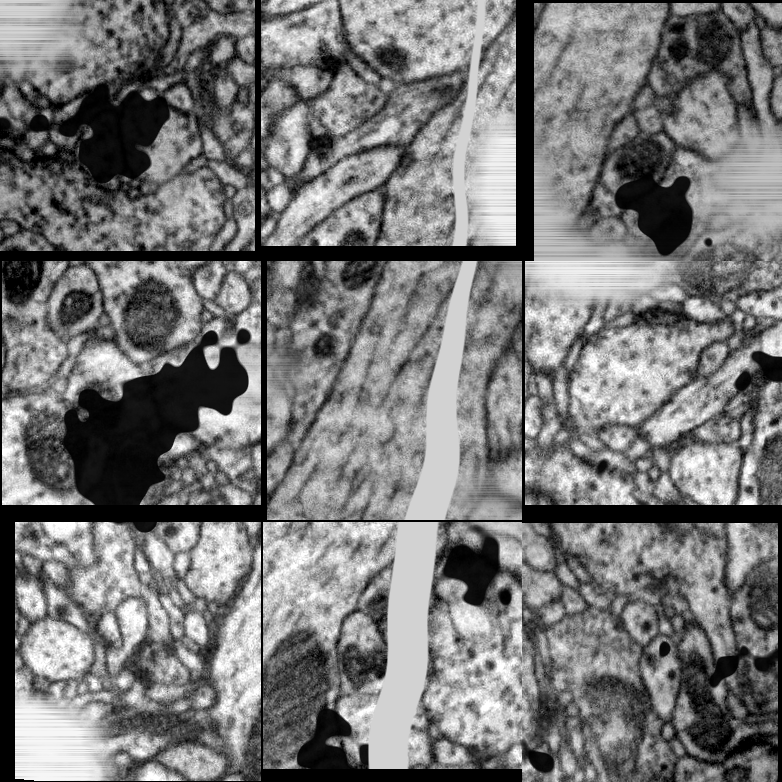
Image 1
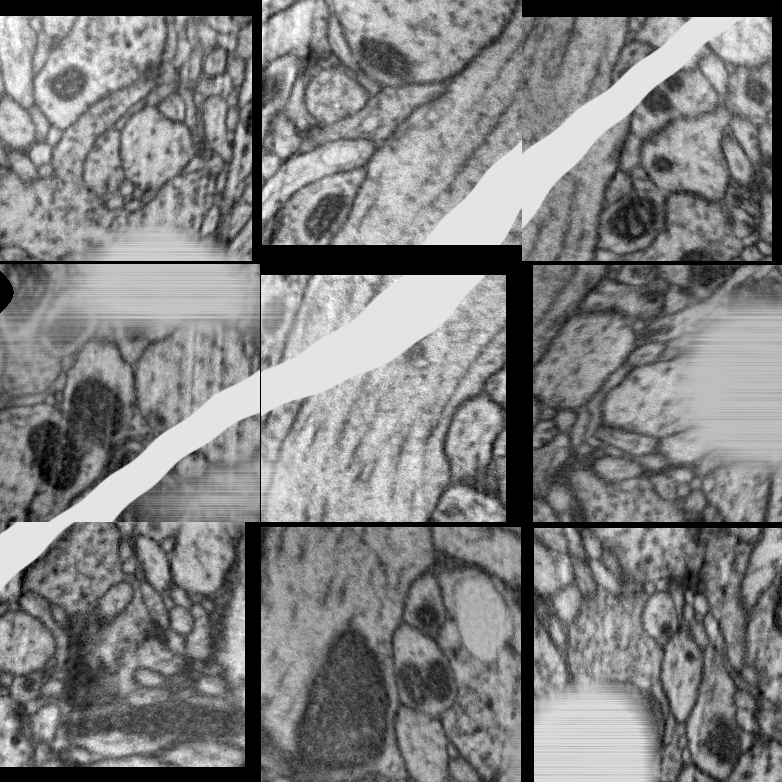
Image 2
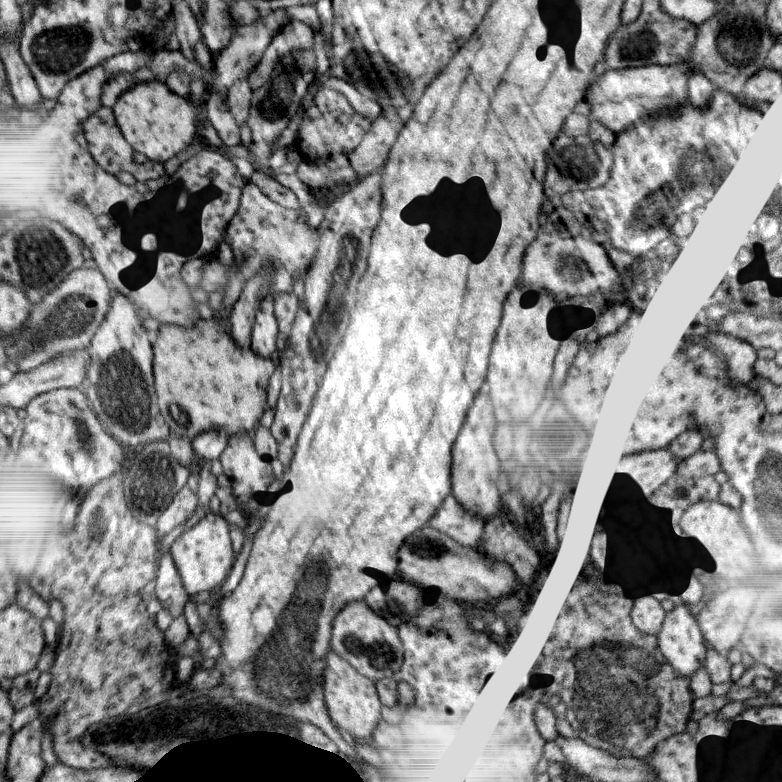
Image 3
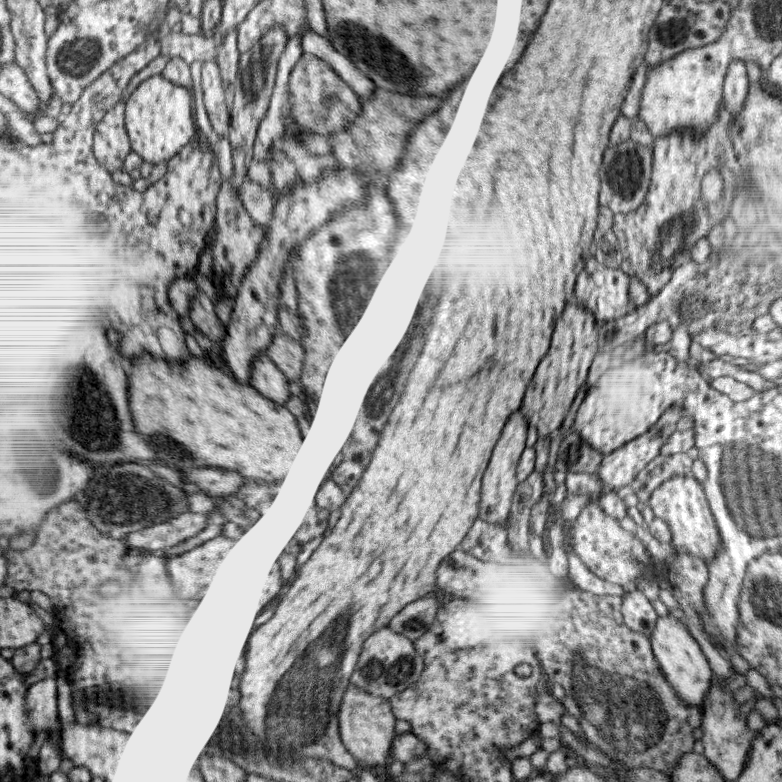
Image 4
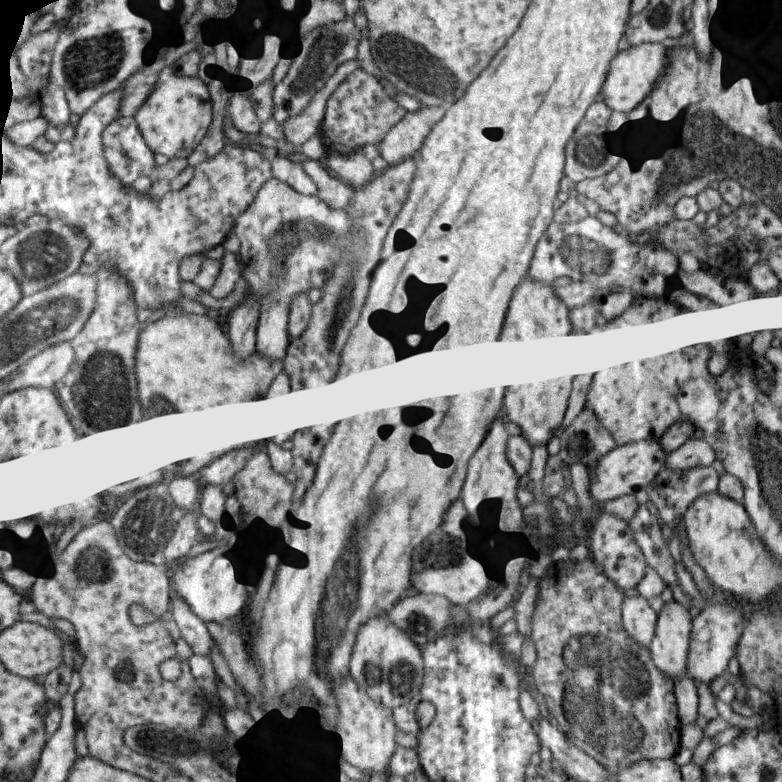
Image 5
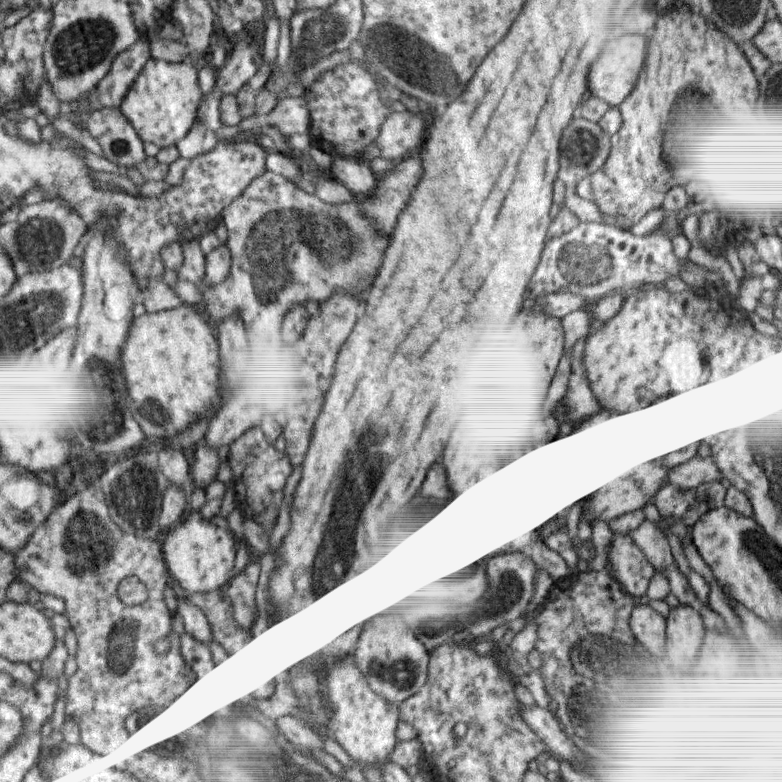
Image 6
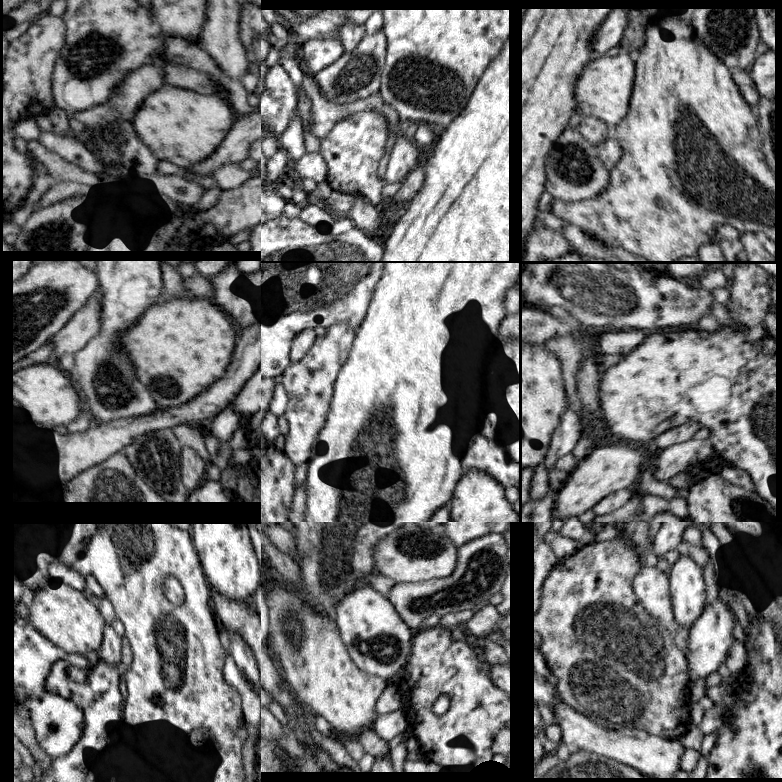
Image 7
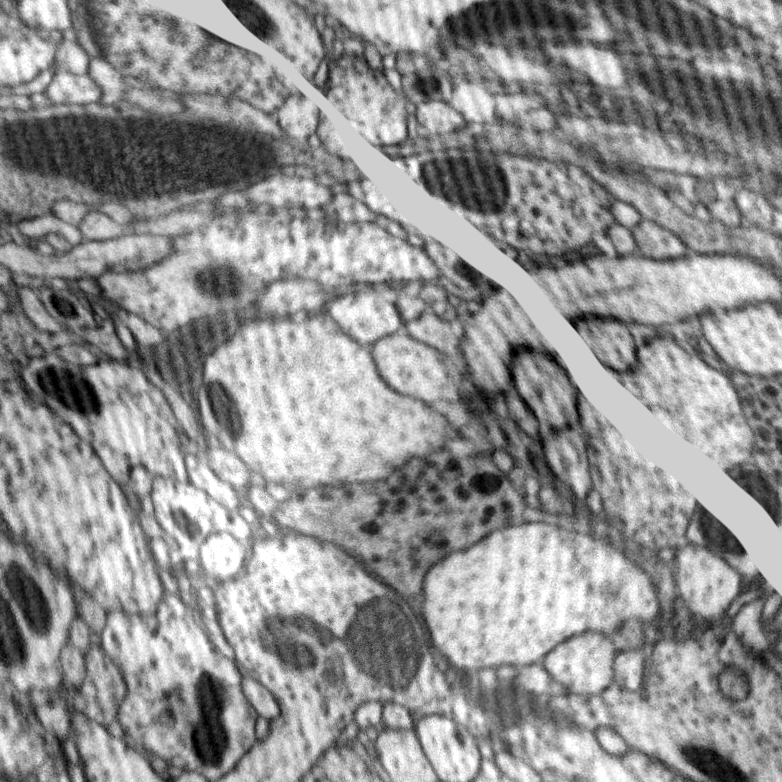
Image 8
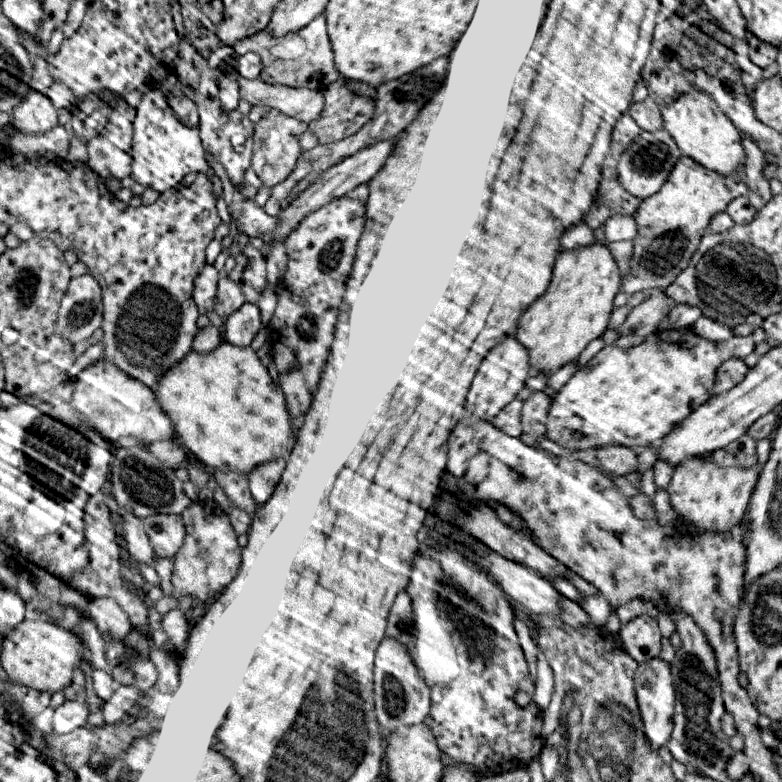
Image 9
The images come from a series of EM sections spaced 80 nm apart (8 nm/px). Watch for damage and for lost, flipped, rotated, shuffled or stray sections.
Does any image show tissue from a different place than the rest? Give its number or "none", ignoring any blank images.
8

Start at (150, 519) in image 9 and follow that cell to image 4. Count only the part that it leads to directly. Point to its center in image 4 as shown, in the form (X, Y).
(155, 539)

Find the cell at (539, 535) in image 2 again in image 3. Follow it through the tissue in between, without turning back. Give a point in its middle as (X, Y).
(450, 520)

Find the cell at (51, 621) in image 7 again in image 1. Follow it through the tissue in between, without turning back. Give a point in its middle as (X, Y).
(57, 650)

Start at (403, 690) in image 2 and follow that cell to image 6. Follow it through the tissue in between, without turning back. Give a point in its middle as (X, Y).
(395, 664)

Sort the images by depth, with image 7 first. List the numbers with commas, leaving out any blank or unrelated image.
7, 6, 5, 3, 4, 2, 1, 9

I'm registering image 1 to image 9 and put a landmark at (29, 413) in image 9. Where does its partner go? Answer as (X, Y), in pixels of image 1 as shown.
(27, 406)

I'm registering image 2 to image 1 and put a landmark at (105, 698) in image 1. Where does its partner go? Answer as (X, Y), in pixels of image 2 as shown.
(69, 696)

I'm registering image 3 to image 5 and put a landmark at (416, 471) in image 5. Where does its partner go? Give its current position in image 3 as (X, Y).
(396, 462)

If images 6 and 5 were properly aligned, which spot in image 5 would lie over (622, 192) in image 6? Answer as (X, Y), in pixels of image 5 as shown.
(629, 195)

